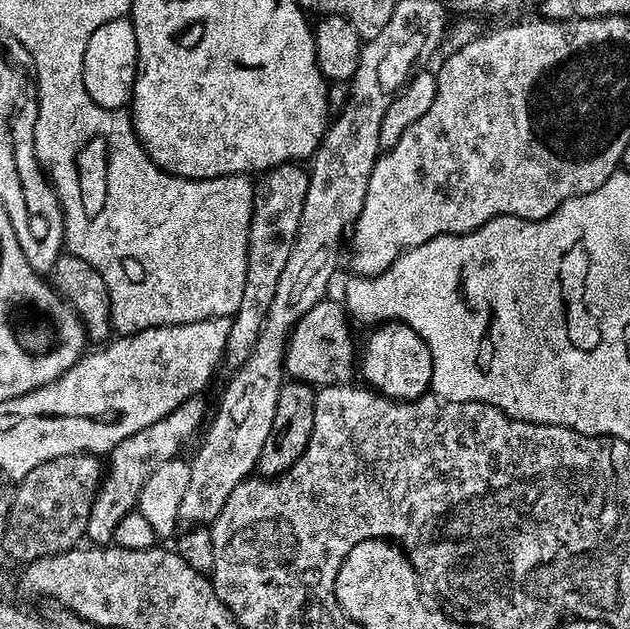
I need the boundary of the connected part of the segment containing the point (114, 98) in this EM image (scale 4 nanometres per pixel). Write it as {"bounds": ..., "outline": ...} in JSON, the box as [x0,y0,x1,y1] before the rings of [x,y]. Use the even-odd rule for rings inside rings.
{"bounds":[83,17,138,110],"outline":[[[128,17],[107,21],[91,34],[83,54],[83,84],[91,100],[108,110],[122,110],[133,96],[137,78],[138,41],[132,21]]]}

